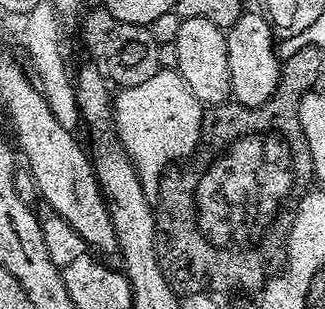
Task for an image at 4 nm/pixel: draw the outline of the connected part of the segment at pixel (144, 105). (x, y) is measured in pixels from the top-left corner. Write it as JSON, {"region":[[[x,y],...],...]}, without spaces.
{"region":[[[159,68],[152,79],[147,79],[145,83],[136,83],[136,87],[127,89],[119,88],[112,101],[114,110],[114,119],[112,128],[118,135],[118,141],[122,144],[134,169],[138,172],[138,178],[142,180],[144,191],[148,195],[154,195],[159,192],[160,186],[157,184],[158,173],[161,173],[162,167],[170,158],[181,157],[183,153],[189,153],[190,147],[194,145],[195,137],[199,129],[199,110],[196,104],[196,95],[184,83],[184,79],[173,68]]]}

